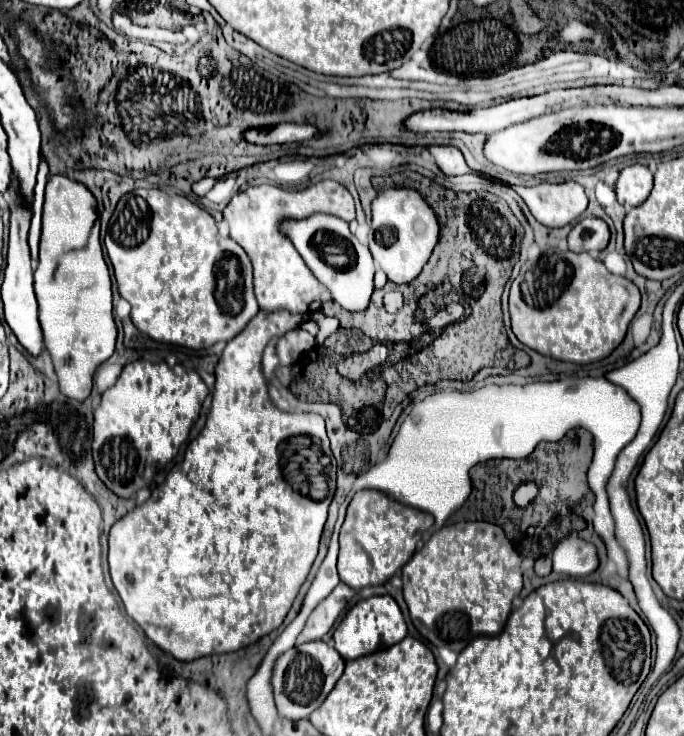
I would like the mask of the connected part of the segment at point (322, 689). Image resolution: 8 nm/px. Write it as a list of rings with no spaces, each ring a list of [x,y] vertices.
[[[322,640],[306,642],[280,654],[272,670],[274,700],[280,716],[290,720],[308,718],[326,700],[326,696],[330,694],[342,672],[344,672],[344,658]]]

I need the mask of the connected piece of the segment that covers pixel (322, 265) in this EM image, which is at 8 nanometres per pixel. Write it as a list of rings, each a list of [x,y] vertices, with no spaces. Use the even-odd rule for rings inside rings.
[[[314,214],[304,220],[284,222],[282,230],[288,238],[294,240],[294,246],[304,258],[306,266],[312,270],[316,280],[328,288],[334,302],[350,312],[360,312],[368,308],[370,296],[374,292],[376,266],[368,246],[358,242],[358,238],[350,232],[346,220],[330,214]]]

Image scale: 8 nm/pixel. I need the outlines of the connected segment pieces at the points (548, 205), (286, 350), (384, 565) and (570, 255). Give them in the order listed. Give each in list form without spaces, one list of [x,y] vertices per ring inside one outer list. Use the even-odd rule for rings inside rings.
[[[544,182],[532,188],[514,186],[514,190],[526,202],[534,218],[548,228],[560,228],[570,224],[588,206],[584,188],[576,182],[564,182],[564,184]]]
[[[294,328],[278,338],[276,342],[276,356],[280,360],[280,366],[290,366],[298,360],[298,356],[310,348],[316,346],[314,336],[310,336],[302,328]]]
[[[378,490],[356,492],[346,520],[340,528],[340,554],[338,554],[338,574],[344,584],[352,590],[362,590],[368,586],[380,586],[390,576],[394,576],[414,554],[422,532],[434,524],[434,518],[422,510],[404,506]]]
[[[548,248],[536,262],[526,262],[510,288],[510,320],[516,338],[542,356],[590,364],[606,358],[622,340],[640,308],[640,292],[624,276],[614,276],[588,254]]]

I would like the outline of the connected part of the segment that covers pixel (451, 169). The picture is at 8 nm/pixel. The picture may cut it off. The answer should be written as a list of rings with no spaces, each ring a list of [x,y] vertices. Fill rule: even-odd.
[[[430,146],[428,150],[434,156],[438,168],[446,176],[468,174],[468,166],[466,166],[466,162],[464,162],[464,158],[462,158],[458,148],[454,148],[454,146]]]

